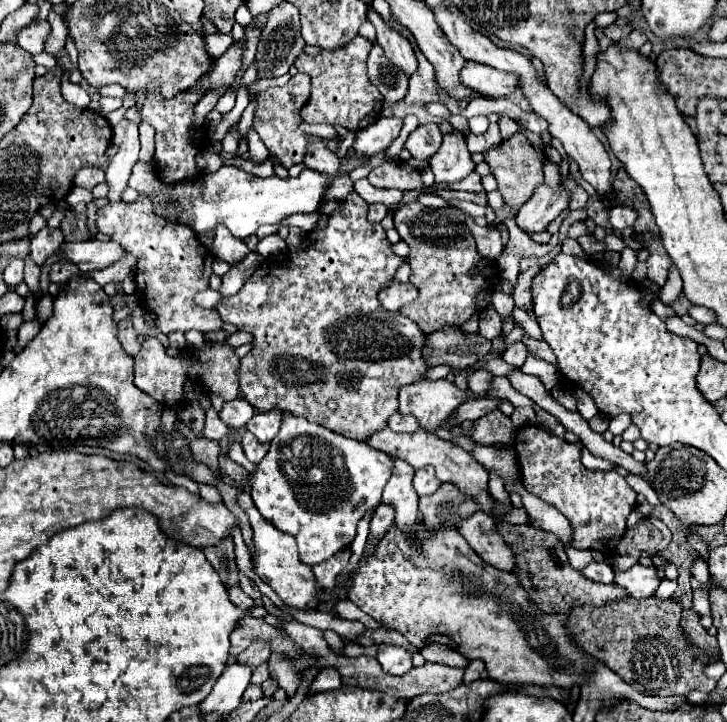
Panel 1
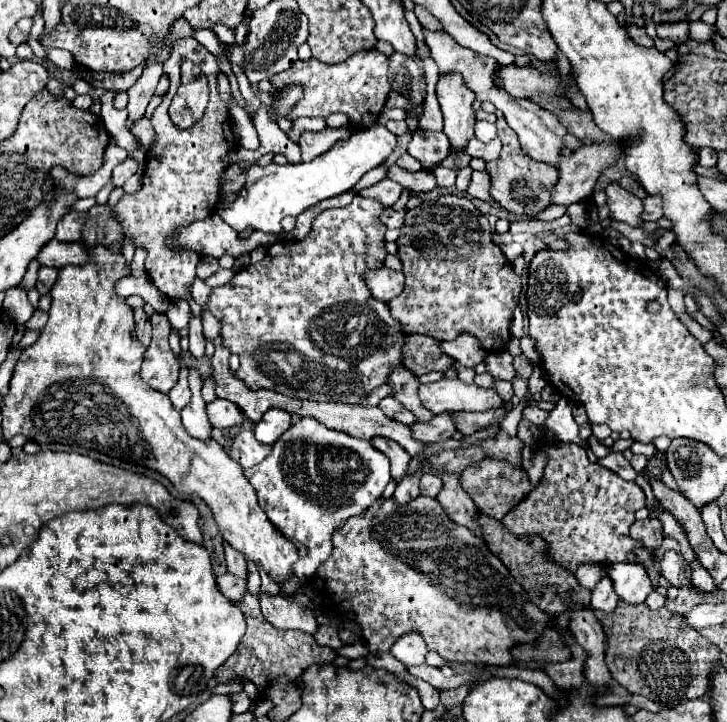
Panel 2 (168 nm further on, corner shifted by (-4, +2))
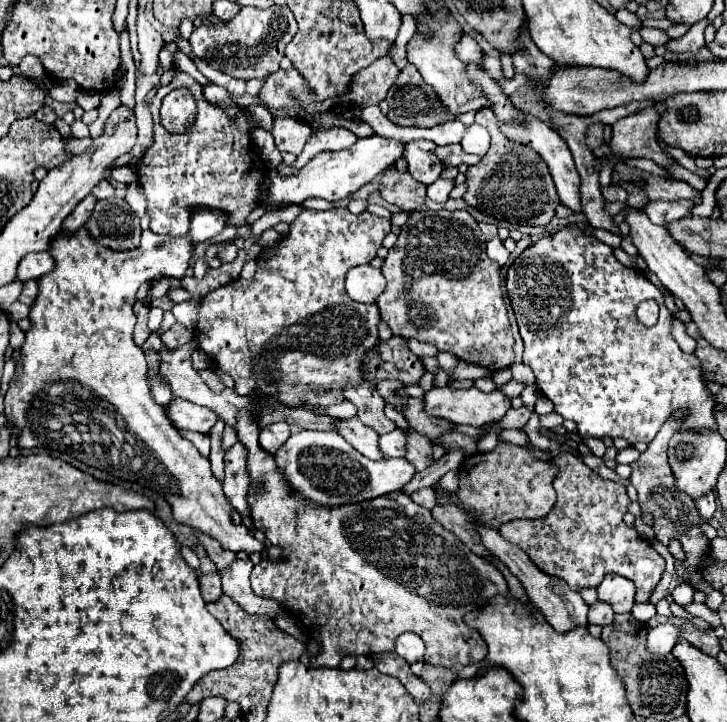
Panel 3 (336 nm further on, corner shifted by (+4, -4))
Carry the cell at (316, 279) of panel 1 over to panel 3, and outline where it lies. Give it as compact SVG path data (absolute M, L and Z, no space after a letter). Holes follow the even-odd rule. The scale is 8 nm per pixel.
M335 208L335 210L303 210L289 228L289 234L283 236L275 246L263 248L261 254L257 256L257 272L253 278L245 280L245 278L235 278L225 286L215 288L213 292L209 292L205 298L201 298L199 304L199 320L195 326L195 338L199 342L199 348L209 354L209 358L213 358L213 362L217 364L217 368L221 368L225 374L229 374L237 388L235 392L239 396L249 396L253 390L261 390L263 394L273 394L275 398L279 398L283 404L289 406L297 406L303 404L305 408L317 408L317 406L331 406L331 404L339 404L343 402L343 386L347 386L347 382L361 382L363 376L359 374L359 358L363 358L363 354L377 342L377 324L379 324L379 308L377 306L367 306L367 304L359 304L355 300L351 300L343 288L343 278L347 274L349 268L371 262L377 256L377 250L381 248L383 238L389 234L391 228L391 220L387 218L377 218L369 212L361 212L361 214L351 214L347 208Z

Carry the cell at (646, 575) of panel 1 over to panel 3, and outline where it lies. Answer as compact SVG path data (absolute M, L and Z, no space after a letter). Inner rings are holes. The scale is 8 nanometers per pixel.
M607 574L597 588L599 600L611 604L615 614L625 614L633 606L635 584L619 574Z

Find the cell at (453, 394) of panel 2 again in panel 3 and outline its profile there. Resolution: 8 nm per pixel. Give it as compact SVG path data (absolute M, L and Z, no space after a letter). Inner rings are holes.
M433 388L425 394L425 410L433 416L441 416L453 424L485 426L499 422L511 408L511 398L501 390L481 392L477 388L453 390L453 388Z

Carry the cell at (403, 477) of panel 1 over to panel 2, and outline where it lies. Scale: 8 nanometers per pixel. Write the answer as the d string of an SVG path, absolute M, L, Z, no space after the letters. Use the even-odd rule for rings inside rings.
M373 440L371 444L383 454L387 454L387 458L391 460L391 478L395 482L403 480L409 472L411 456L407 456L407 452L403 452L403 448L399 448L399 444L395 444L393 440Z

